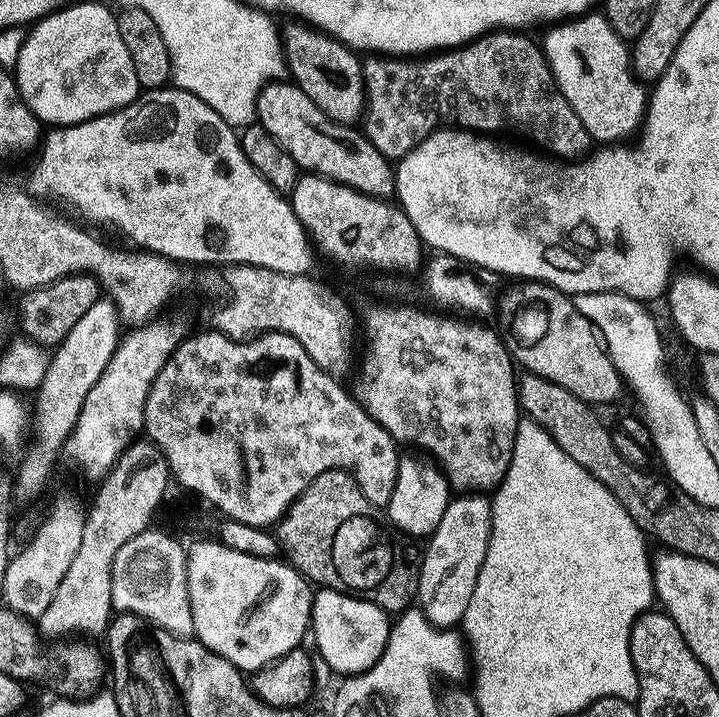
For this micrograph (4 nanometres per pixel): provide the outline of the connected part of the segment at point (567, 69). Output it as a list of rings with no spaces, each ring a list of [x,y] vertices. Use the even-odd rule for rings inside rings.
[[[603,14],[573,18],[559,26],[549,27],[547,32],[548,37],[544,42],[542,40],[542,51],[548,59],[552,79],[556,81],[556,87],[564,95],[566,102],[570,102],[574,114],[582,118],[582,126],[586,126],[593,141],[600,146],[616,146],[621,142],[631,141],[641,131],[644,118],[648,115],[650,92],[636,79],[636,71],[632,69],[629,41],[624,40],[612,29],[608,17]]]

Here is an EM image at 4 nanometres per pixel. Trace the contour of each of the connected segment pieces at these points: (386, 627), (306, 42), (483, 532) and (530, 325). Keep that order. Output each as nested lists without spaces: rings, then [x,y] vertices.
[[[320,590],[312,602],[311,635],[316,635],[319,659],[331,666],[333,673],[359,674],[369,672],[382,658],[392,633],[393,621],[389,613],[382,611],[368,600],[351,594]]]
[[[300,22],[283,29],[282,43],[285,65],[296,86],[332,121],[348,127],[357,125],[367,109],[364,67],[359,55],[332,36]]]
[[[464,494],[453,499],[442,518],[441,525],[427,541],[428,549],[423,549],[420,564],[420,595],[424,617],[441,630],[456,630],[466,618],[466,610],[470,610],[470,598],[474,598],[474,590],[478,586],[478,574],[486,562],[486,554],[490,550],[492,537],[492,506],[493,501],[484,494]]]
[[[516,282],[512,289],[505,294],[504,300],[499,301],[498,317],[504,323],[503,331],[508,331],[507,339],[510,341],[510,351],[513,360],[525,373],[541,376],[558,386],[562,390],[570,390],[582,402],[593,406],[612,404],[623,392],[626,392],[624,378],[621,376],[616,364],[608,354],[607,347],[602,343],[602,337],[596,327],[581,314],[575,299],[567,292],[559,292],[551,284],[538,284],[535,282]]]

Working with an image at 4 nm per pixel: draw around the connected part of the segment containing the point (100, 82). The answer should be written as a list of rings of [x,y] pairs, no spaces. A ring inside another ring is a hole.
[[[76,4],[73,8],[65,6],[51,16],[44,17],[27,33],[14,75],[16,85],[20,88],[20,96],[29,110],[39,118],[41,125],[51,126],[53,129],[73,128],[100,116],[121,112],[140,99],[142,87],[138,70],[130,50],[122,40],[117,17],[117,13],[112,13],[104,4]]]

